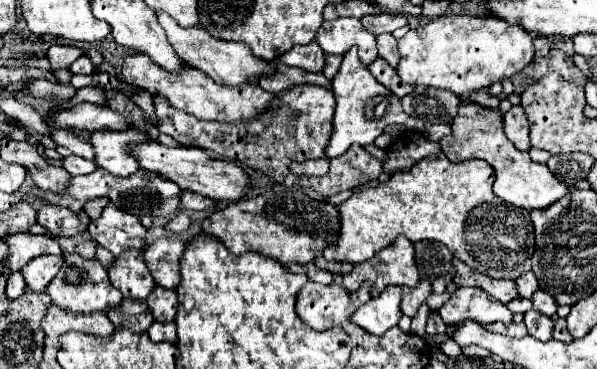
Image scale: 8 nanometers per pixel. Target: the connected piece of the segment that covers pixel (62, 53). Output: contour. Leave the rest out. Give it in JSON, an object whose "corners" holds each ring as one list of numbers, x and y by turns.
{"corners":[[53,45,47,51,47,59,53,71,57,69,69,69,73,61,77,61,83,55,83,49,71,47,71,45]]}

